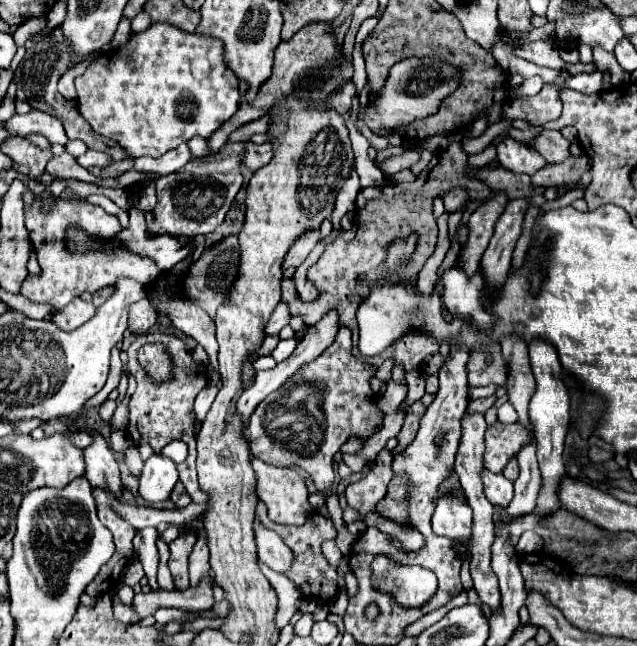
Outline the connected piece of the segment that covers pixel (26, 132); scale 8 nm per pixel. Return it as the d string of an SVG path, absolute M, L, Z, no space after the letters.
M32 110L24 116L14 114L10 120L6 120L2 124L2 128L10 134L10 138L26 138L32 134L40 134L44 138L48 138L52 144L60 144L66 146L68 144L68 136L64 132L64 126L60 120L56 120L50 114Z

